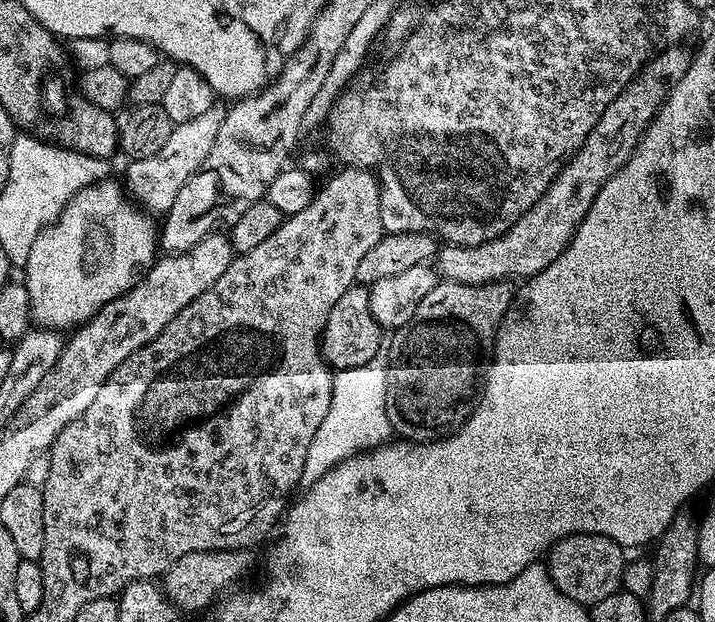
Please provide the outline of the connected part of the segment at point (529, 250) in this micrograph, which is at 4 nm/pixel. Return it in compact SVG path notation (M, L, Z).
M677 46L657 52L624 87L622 94L610 102L602 118L598 118L594 130L590 130L584 145L564 165L542 198L538 198L538 202L534 202L534 206L498 238L473 248L467 248L464 244L445 243L434 257L437 273L444 280L453 280L459 284L493 284L496 280L523 282L546 270L546 266L550 266L550 262L554 262L554 258L566 250L582 218L586 218L590 206L594 206L598 190L602 190L602 186L606 186L606 182L610 182L610 178L618 174L622 166L626 166L640 145L648 125L674 86L682 82L686 70L690 70L693 53L686 49Z

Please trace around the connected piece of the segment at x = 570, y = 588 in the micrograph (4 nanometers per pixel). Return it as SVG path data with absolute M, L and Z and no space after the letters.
M574 534L555 544L546 556L546 567L552 580L565 596L578 603L591 606L621 591L626 565L626 550L609 536Z

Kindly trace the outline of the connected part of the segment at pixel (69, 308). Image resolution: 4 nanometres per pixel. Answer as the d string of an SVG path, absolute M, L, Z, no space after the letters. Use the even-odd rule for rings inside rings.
M100 180L82 189L64 207L60 217L41 230L31 247L30 258L22 266L22 283L28 288L32 318L39 327L53 330L79 328L91 316L98 314L98 310L129 292L141 275L156 263L158 228L152 225L153 217L137 207L126 195L125 189L121 185L120 189L114 180Z

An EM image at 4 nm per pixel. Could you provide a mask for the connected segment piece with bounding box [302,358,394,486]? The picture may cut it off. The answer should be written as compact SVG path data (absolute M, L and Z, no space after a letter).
M377 358L357 368L337 371L332 383L330 410L326 412L314 442L310 444L303 483L311 486L343 460L389 443L394 433L388 409L388 369L383 359Z

